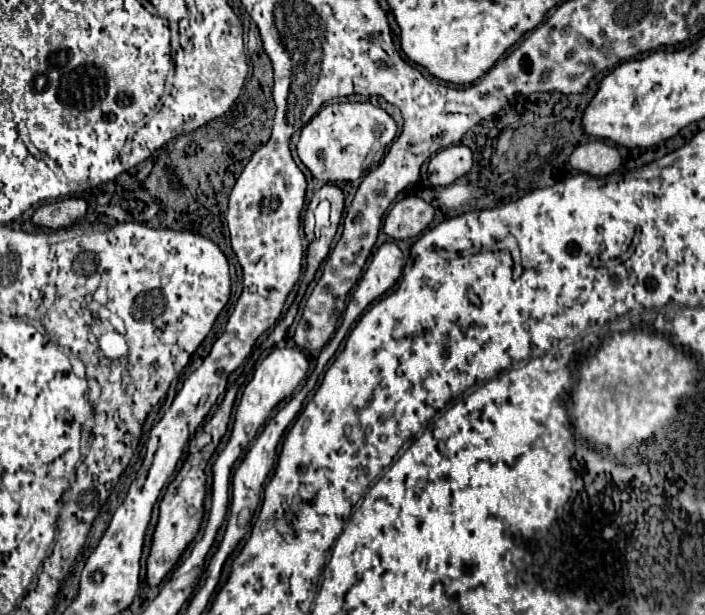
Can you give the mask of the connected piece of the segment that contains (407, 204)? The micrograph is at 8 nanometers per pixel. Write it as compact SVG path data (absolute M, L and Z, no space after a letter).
M417 196L401 198L387 214L383 230L393 240L413 238L419 236L431 224L433 214L435 214L433 206L427 204L423 198Z

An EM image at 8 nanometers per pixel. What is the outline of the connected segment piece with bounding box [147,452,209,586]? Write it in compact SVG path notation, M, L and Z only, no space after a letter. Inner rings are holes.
M201 452L191 454L183 462L175 480L167 486L167 490L163 494L163 500L159 504L159 522L157 522L157 528L153 534L151 554L147 558L149 586L157 586L163 580L163 576L173 568L173 564L183 554L183 550L199 534L199 528L201 528L201 522L205 516L205 484L207 484L205 468L207 468L207 462L209 462L209 456L205 456Z

